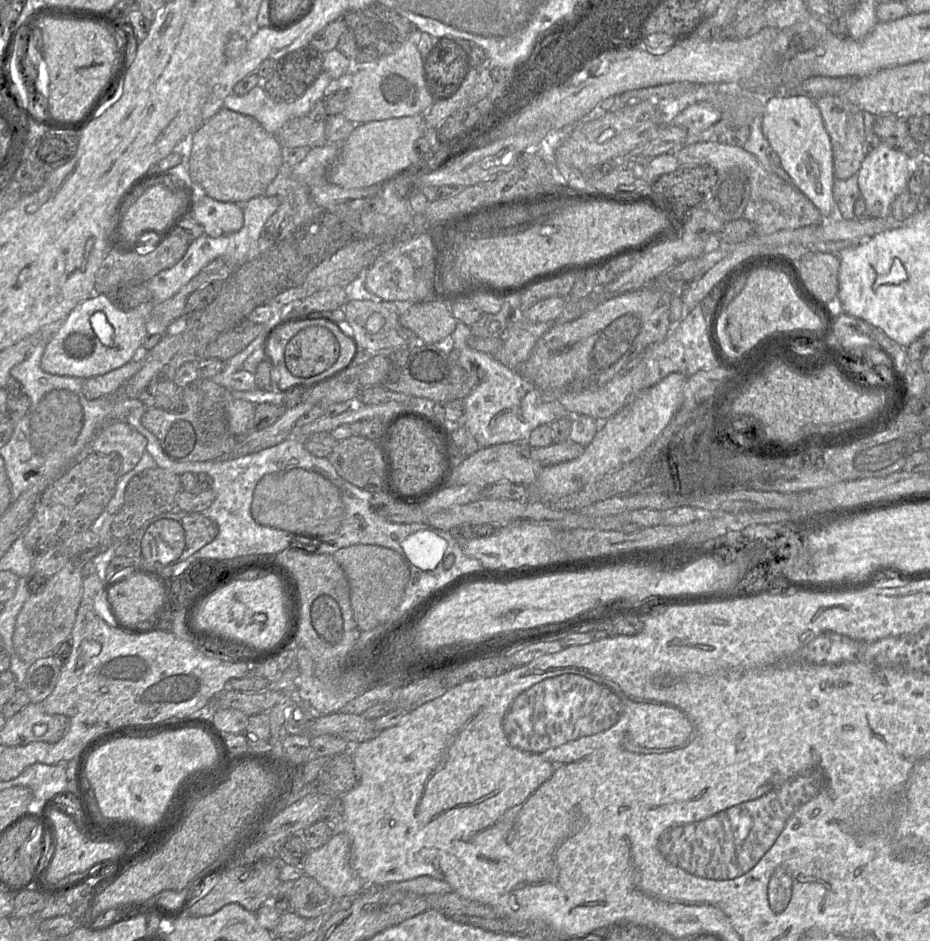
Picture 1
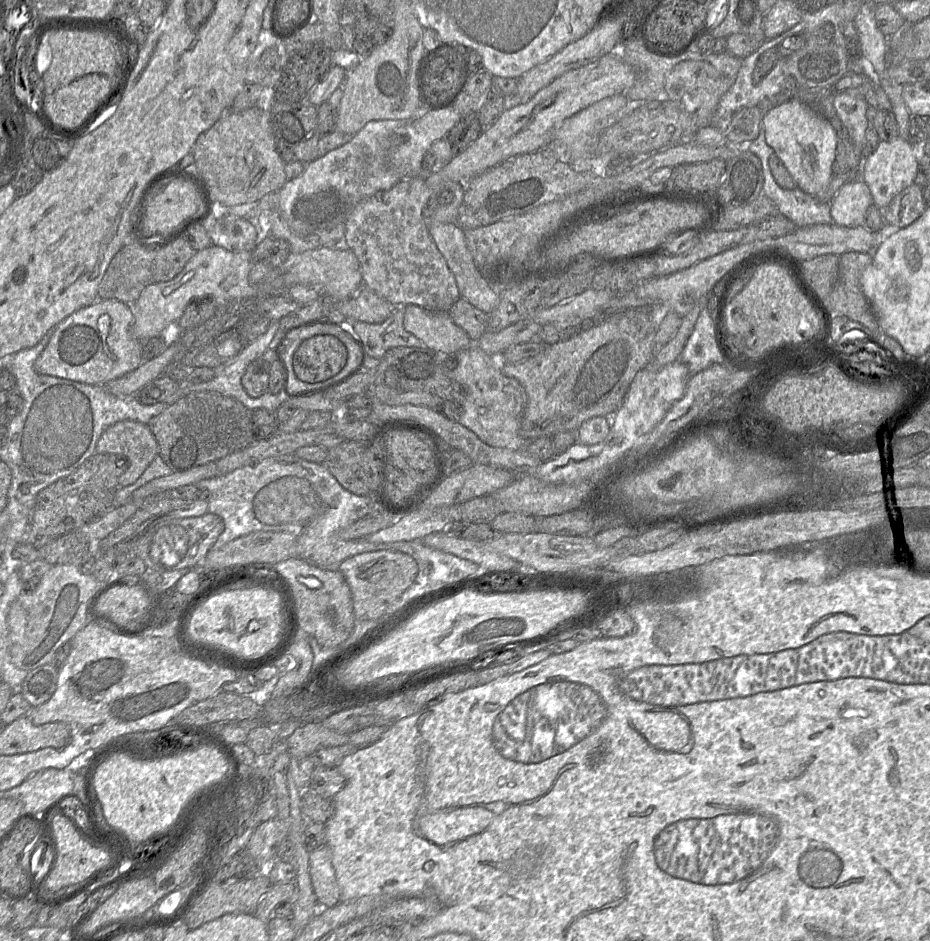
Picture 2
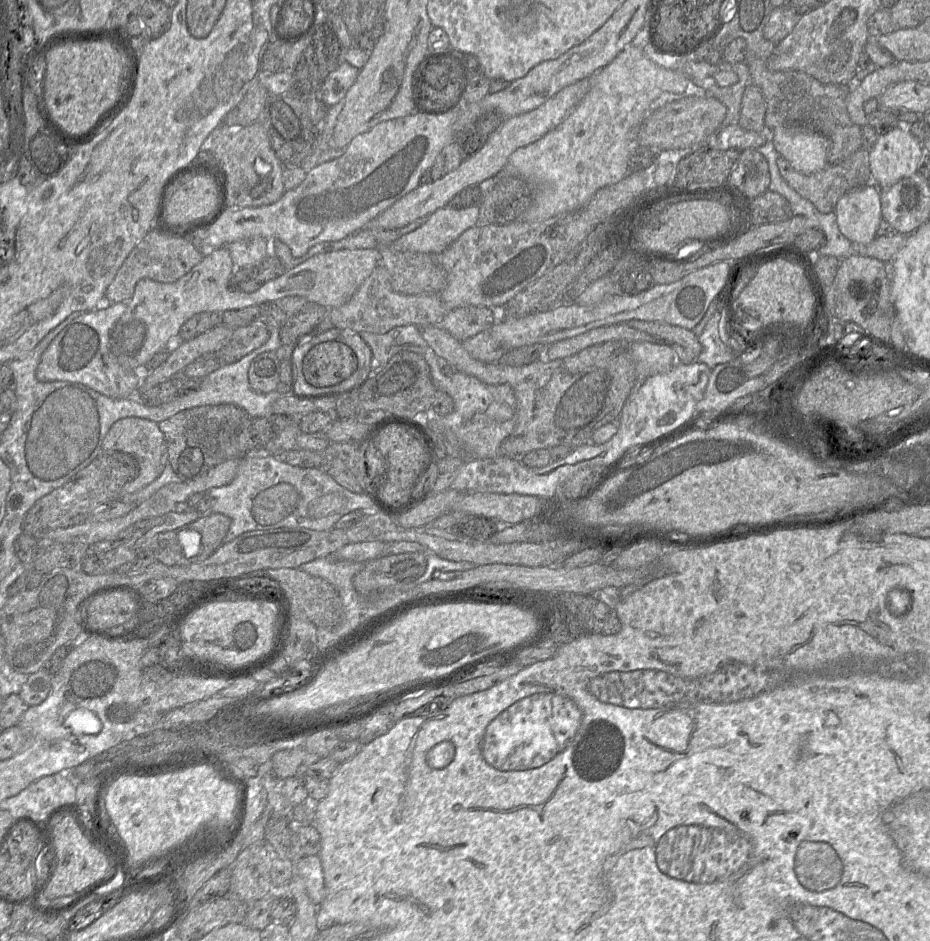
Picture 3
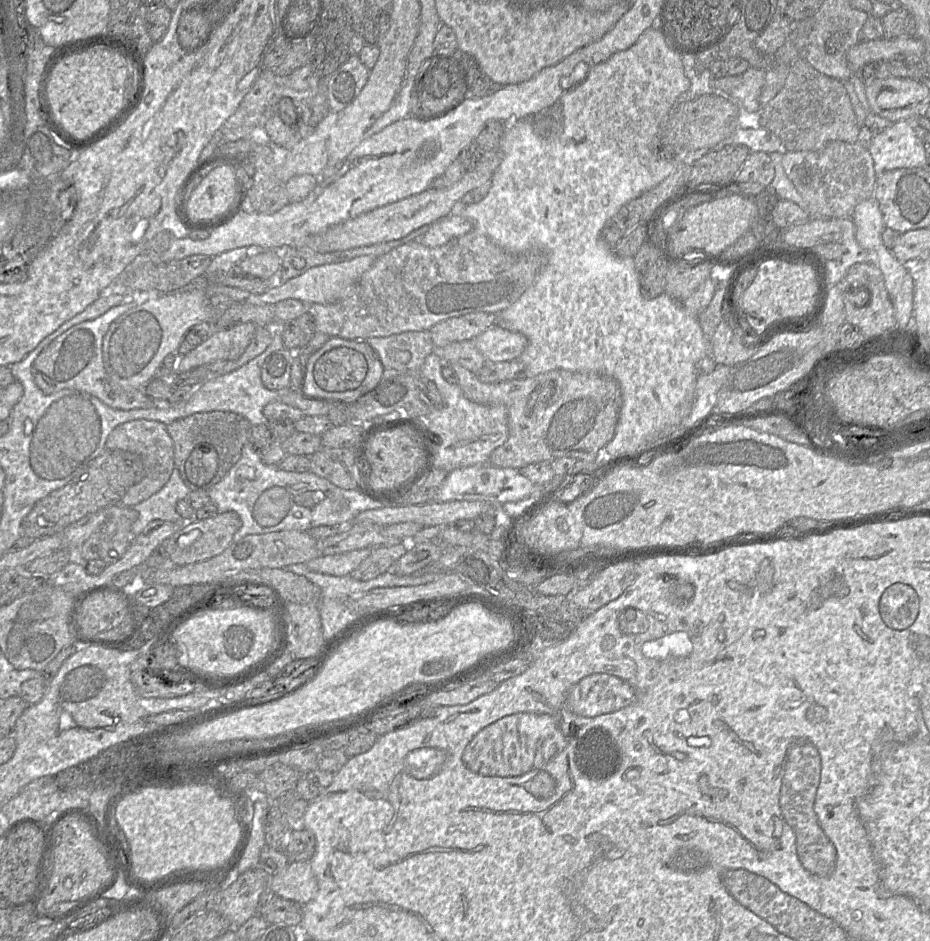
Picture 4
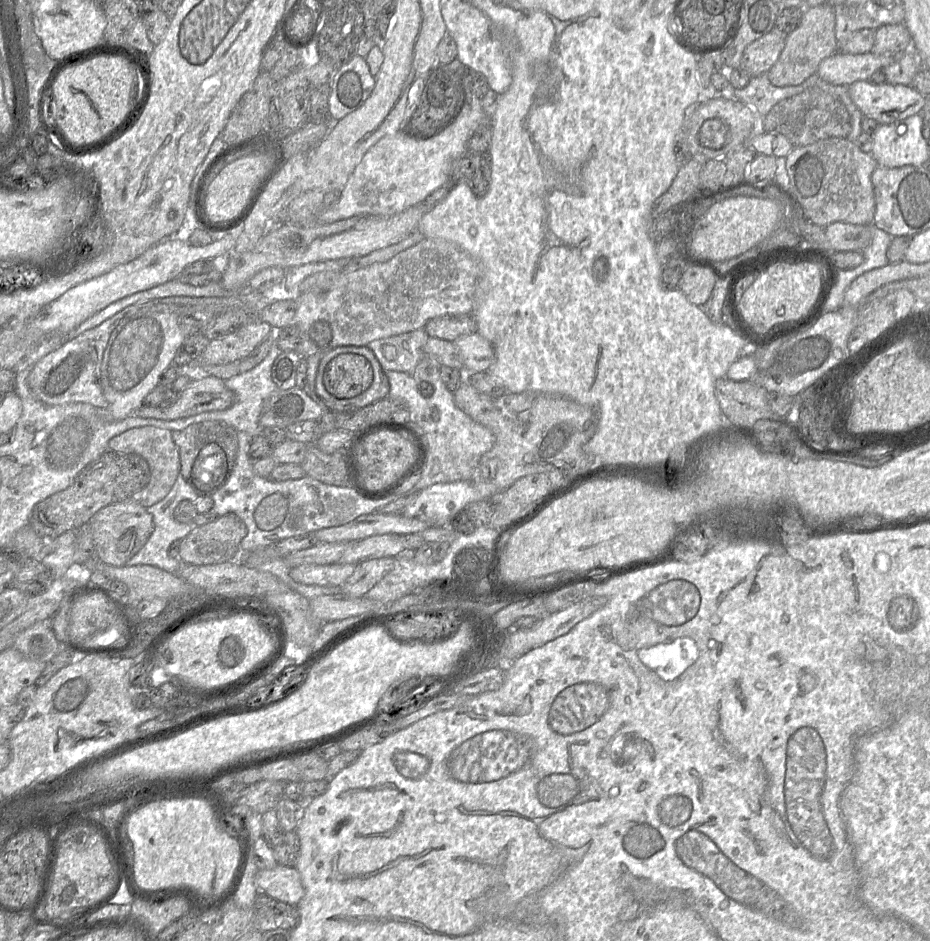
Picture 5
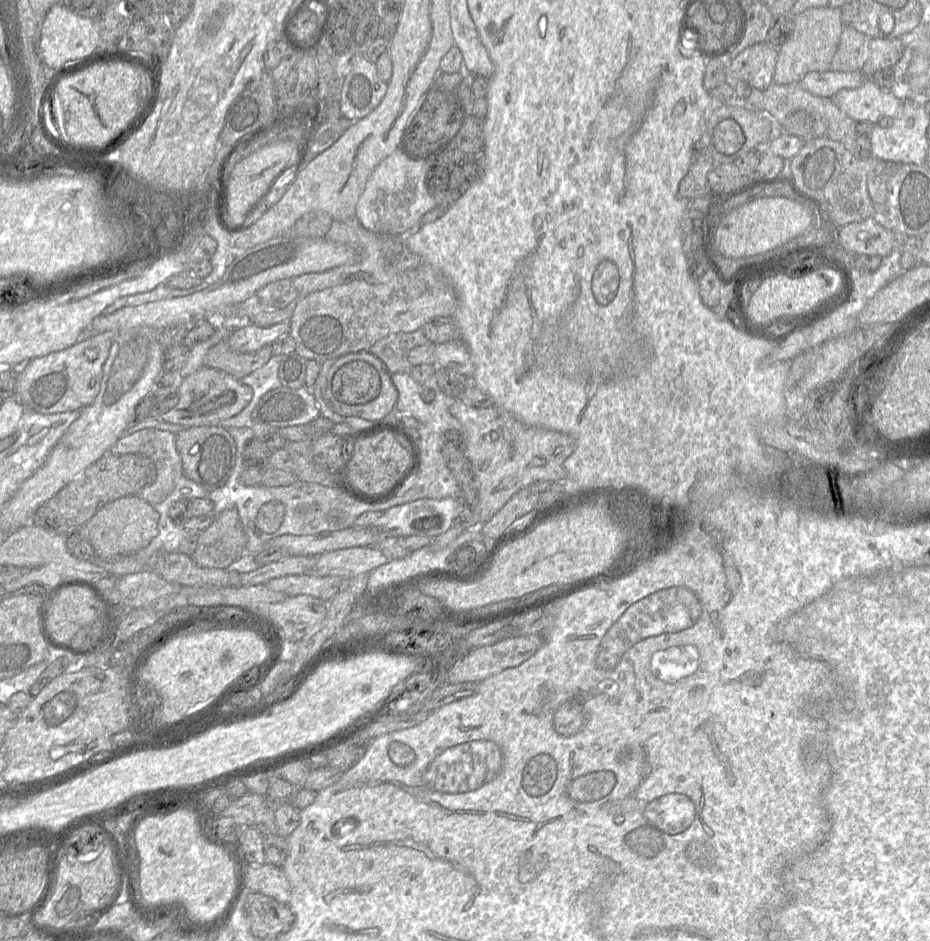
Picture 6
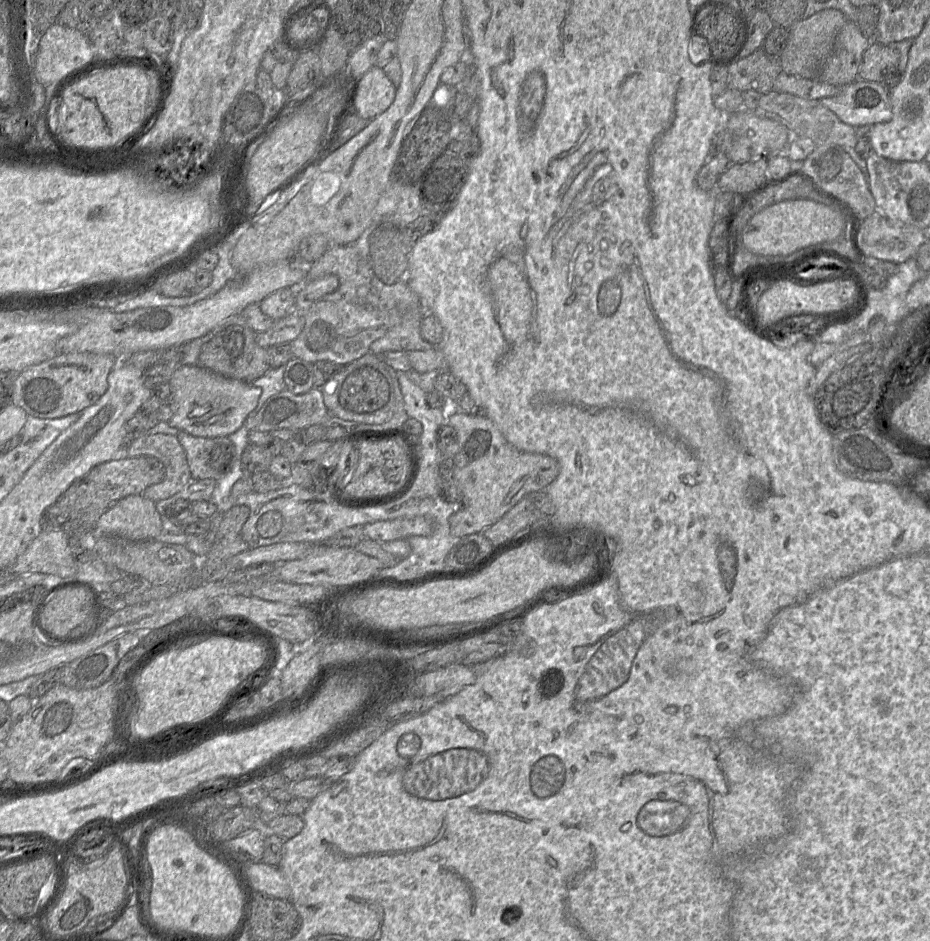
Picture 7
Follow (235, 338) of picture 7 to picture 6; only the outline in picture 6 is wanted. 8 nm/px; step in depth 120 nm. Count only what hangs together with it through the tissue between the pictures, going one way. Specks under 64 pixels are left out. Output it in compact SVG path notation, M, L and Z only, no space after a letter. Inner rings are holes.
M223 340L208 350L204 366L218 369L240 380L263 367L272 355L271 345L265 345L256 352L238 353L229 347L227 340Z

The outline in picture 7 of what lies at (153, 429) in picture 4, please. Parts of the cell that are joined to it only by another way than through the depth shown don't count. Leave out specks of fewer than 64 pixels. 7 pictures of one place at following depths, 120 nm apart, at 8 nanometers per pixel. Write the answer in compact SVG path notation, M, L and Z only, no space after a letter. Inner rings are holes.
M160 433L141 435L125 445L125 455L152 456L163 463L164 479L142 493L154 502L173 496L192 479L185 451L176 436Z

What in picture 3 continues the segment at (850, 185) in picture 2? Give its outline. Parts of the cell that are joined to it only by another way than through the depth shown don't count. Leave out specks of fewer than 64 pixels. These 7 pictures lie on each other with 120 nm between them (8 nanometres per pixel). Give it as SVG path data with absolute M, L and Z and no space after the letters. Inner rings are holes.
M869 183L847 192L838 200L834 212L839 230L852 244L869 244L877 236L882 219L879 187Z

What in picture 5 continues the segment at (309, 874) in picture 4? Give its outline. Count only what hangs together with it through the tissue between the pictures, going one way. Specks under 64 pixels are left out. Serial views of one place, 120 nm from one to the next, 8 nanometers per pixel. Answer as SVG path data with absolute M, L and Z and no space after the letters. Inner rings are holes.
M277 864L272 869L256 873L258 891L289 905L297 906L304 896L304 887L295 867Z

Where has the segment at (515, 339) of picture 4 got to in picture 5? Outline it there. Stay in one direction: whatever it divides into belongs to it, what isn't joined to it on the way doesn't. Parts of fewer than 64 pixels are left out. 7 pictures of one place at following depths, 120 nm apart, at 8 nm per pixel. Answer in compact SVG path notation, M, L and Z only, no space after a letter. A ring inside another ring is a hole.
M478 333L456 339L466 373L485 372L495 361L495 352L488 340Z

